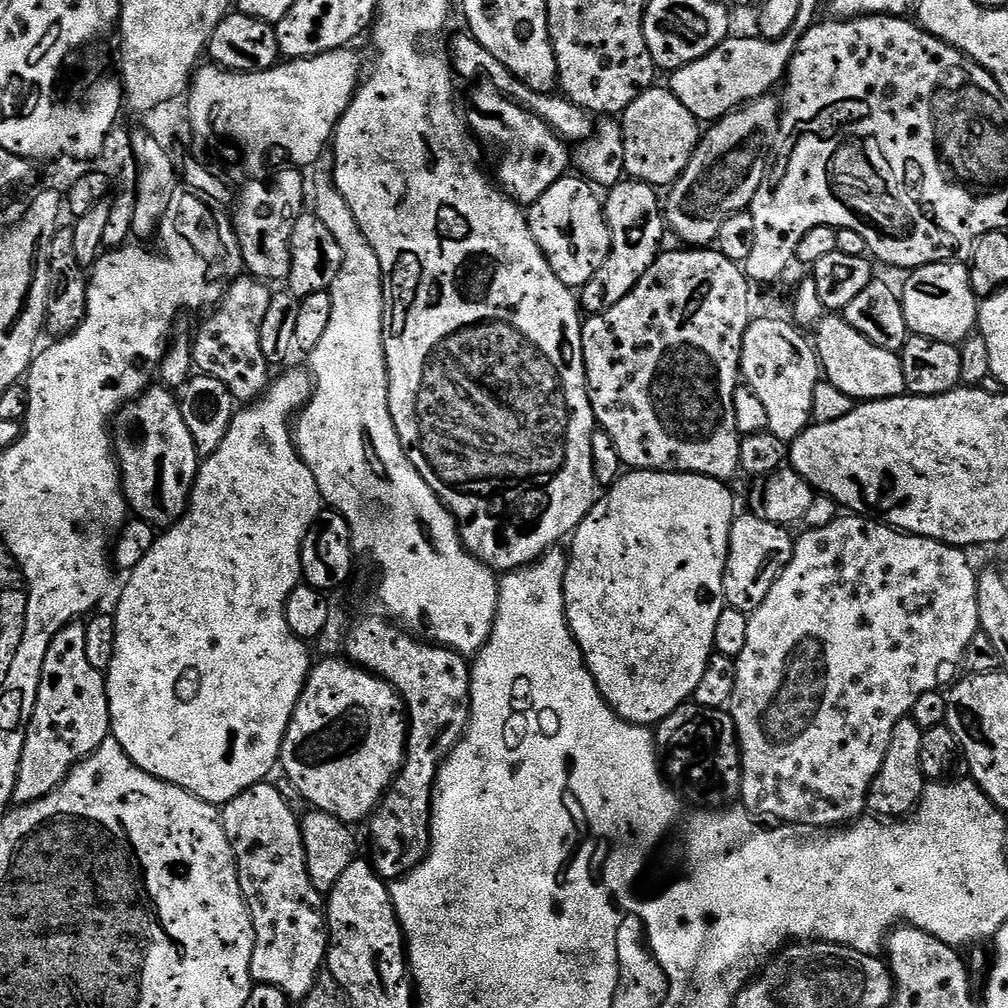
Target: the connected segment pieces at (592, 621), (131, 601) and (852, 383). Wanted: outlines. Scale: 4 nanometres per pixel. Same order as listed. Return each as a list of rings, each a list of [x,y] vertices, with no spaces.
[[[628,470],[621,475],[608,492],[599,497],[586,514],[584,521],[577,526],[571,537],[572,552],[567,553],[568,568],[564,571],[564,613],[568,619],[568,629],[582,650],[586,666],[602,694],[602,698],[624,720],[631,724],[645,726],[659,725],[675,708],[691,701],[696,694],[696,687],[706,670],[706,662],[716,647],[714,629],[718,627],[718,614],[726,607],[724,603],[724,571],[728,557],[730,530],[738,509],[732,501],[729,485],[722,480],[709,476],[699,476],[689,472],[641,472]]]
[[[292,368],[289,372],[282,373],[277,380],[275,377],[260,399],[237,411],[230,422],[230,430],[226,430],[226,438],[222,438],[222,446],[218,446],[218,450],[214,450],[214,454],[200,465],[192,487],[192,497],[188,499],[188,511],[171,528],[165,528],[157,535],[146,558],[142,558],[142,562],[138,562],[138,566],[127,573],[128,581],[125,582],[124,589],[120,592],[120,601],[114,609],[114,662],[110,662],[106,673],[108,709],[112,719],[111,739],[118,741],[122,750],[126,750],[128,757],[146,774],[174,786],[182,786],[182,790],[217,806],[229,804],[234,798],[238,798],[238,794],[250,790],[250,786],[265,783],[271,777],[268,775],[271,774],[272,767],[275,769],[280,762],[280,747],[290,726],[294,706],[302,694],[304,683],[308,681],[309,645],[299,640],[290,630],[284,607],[290,594],[302,580],[302,542],[310,526],[314,526],[314,522],[326,508],[318,490],[318,482],[314,482],[314,474],[310,474],[306,462],[300,459],[300,454],[296,451],[292,425],[294,417],[312,396],[313,387],[312,377],[305,369],[303,372],[300,368]]]
[[[825,315],[816,325],[814,335],[814,351],[823,379],[838,386],[838,390],[842,390],[842,394],[849,396],[853,402],[889,400],[905,395],[906,378],[902,378],[900,354],[882,350],[882,346],[874,346],[870,338],[862,338],[858,330],[844,321],[843,315]]]

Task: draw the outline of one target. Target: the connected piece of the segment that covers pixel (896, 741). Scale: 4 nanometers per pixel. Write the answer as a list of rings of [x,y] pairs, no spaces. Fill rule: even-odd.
[[[911,715],[903,716],[894,726],[894,734],[890,734],[890,746],[886,746],[886,758],[882,758],[882,770],[874,778],[874,782],[868,791],[867,811],[876,818],[904,818],[915,812],[916,805],[920,803],[926,787],[924,771],[922,770],[922,734],[924,729],[918,726],[918,722],[912,720]]]

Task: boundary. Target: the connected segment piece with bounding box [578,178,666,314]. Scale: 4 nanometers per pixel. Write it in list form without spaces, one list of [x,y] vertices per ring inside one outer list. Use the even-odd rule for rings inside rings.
[[[631,178],[621,179],[620,183],[607,189],[603,206],[610,230],[610,250],[598,274],[594,274],[594,278],[590,278],[590,282],[579,289],[578,304],[585,313],[602,314],[610,310],[610,306],[618,306],[618,302],[622,302],[622,298],[626,298],[626,294],[634,290],[638,278],[642,278],[642,274],[650,270],[650,266],[660,255],[664,232],[666,236],[666,221],[661,197],[656,196],[659,196],[657,189],[651,184]]]

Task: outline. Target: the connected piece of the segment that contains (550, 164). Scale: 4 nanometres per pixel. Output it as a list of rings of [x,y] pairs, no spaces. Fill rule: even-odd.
[[[487,86],[473,88],[476,89],[472,92],[472,109],[466,112],[467,123],[477,141],[496,147],[496,152],[500,155],[500,165],[497,166],[496,172],[494,171],[494,176],[499,187],[517,204],[530,206],[569,171],[569,145],[543,120],[501,96],[496,89]]]

